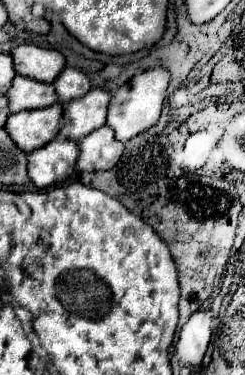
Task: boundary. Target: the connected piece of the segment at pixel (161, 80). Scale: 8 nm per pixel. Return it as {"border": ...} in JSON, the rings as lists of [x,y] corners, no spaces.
{"border":[[[163,67],[157,69],[149,69],[145,73],[139,73],[135,77],[131,77],[125,85],[121,85],[117,89],[117,93],[111,97],[109,103],[109,113],[107,113],[107,123],[109,127],[113,127],[115,135],[119,141],[129,141],[131,137],[139,135],[141,131],[149,129],[151,125],[157,123],[161,109],[163,109],[163,101],[165,101],[165,91],[169,85],[169,71]]]}

